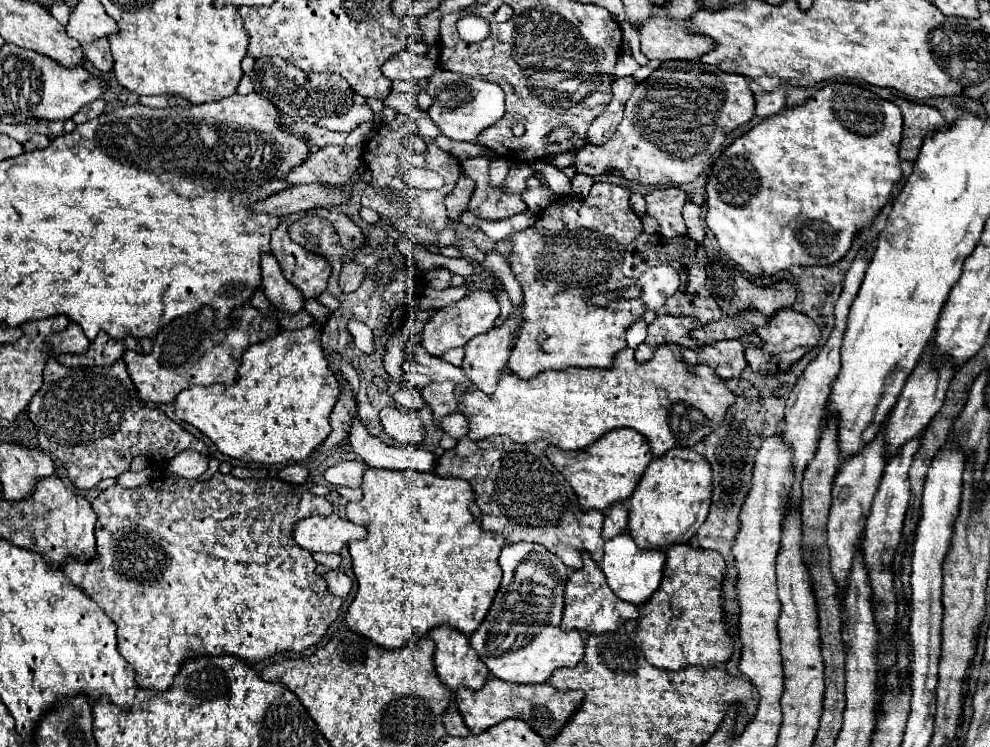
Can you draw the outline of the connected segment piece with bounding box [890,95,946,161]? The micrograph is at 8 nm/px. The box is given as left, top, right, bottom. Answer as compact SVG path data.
M890 95L890 101L896 103L904 115L904 131L902 131L902 143L900 143L900 159L914 161L924 137L938 129L940 125L946 125L942 113L930 105L920 105L906 101L902 97Z

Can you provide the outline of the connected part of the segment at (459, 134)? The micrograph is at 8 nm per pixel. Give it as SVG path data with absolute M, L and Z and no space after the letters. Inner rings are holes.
M438 69L428 79L428 95L434 99L432 107L428 109L430 119L440 129L442 135L454 141L472 141L476 143L478 133L490 125L494 125L504 115L504 91L486 79L474 77L460 77L458 73Z

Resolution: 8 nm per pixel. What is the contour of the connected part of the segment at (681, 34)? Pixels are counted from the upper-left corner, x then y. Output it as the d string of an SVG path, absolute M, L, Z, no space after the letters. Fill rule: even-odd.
M650 17L650 21L644 21L644 25L640 25L636 31L640 35L642 53L648 59L696 61L714 47L710 37L694 35L672 19Z

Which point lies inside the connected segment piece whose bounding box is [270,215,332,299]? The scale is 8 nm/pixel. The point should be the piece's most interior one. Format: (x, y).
(309, 272)

